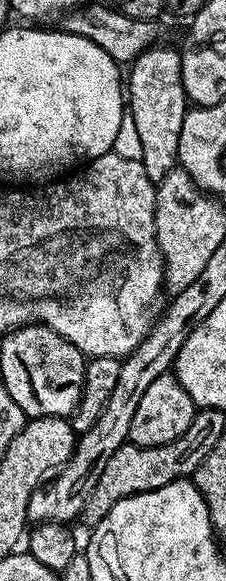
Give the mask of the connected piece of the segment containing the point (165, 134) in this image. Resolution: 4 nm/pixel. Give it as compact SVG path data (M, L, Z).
M163 47L146 48L130 65L131 77L125 80L125 96L141 140L145 174L149 174L149 178L156 182L163 180L165 174L177 166L181 122L185 122L189 107L185 86L181 82L181 55L176 49L174 52L171 48Z

